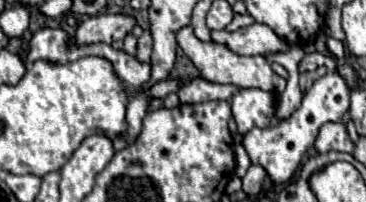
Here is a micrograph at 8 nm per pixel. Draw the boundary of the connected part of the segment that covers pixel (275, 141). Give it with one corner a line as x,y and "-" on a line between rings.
328,73
320,77
302,97
300,107
288,117
282,119
274,127
256,127
244,135
244,149
250,155
250,161
256,165
262,165
268,173
268,177
276,185
288,185
292,177
296,175
296,169
300,169
300,161
308,155
308,149
312,149
316,141
316,133
320,131
320,125
330,121
342,121
344,113
350,107
350,91
344,83
344,79
338,73

